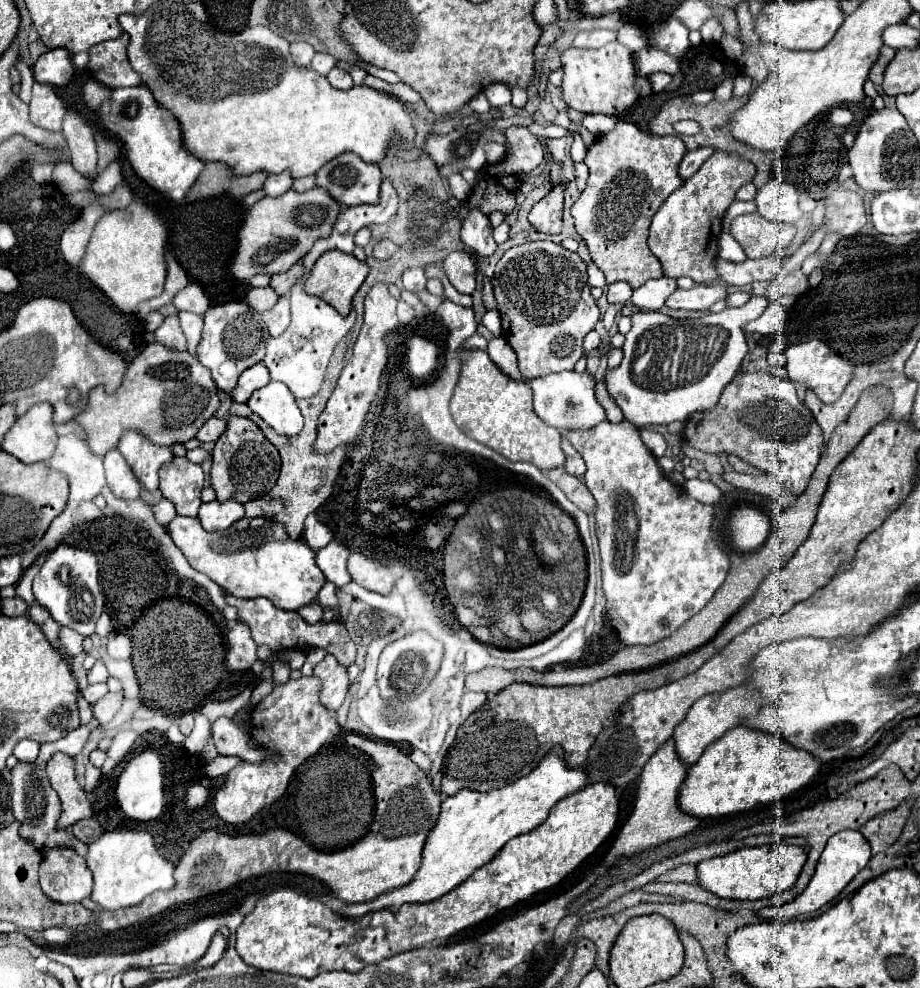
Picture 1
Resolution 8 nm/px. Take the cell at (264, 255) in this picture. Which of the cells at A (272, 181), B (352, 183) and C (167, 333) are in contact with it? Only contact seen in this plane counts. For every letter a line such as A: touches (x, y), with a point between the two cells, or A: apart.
A: touches (278, 195)
B: touches (329, 195)
C: apart

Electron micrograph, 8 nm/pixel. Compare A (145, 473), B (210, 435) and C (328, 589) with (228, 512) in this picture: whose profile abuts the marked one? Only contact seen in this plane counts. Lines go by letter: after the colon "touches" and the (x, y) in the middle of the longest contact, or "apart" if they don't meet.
A: apart
B: apart
C: apart

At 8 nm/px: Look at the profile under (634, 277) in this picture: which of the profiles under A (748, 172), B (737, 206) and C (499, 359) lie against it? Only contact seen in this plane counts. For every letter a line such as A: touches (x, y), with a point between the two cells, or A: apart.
A: touches (649, 226)
B: apart
C: apart

